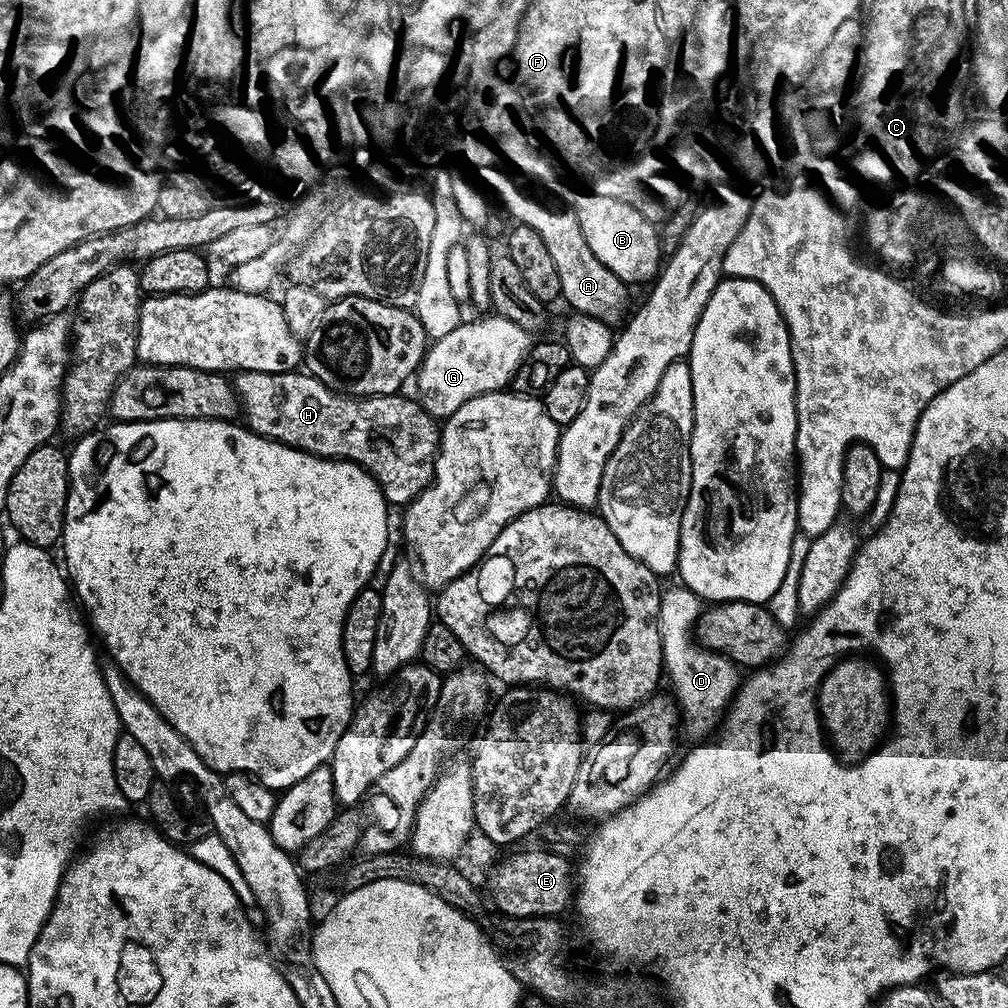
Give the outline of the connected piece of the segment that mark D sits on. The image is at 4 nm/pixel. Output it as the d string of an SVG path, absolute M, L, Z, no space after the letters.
M665 587L660 598L659 622L660 641L664 655L663 671L666 673L666 680L672 683L671 695L674 700L674 695L676 695L675 703L678 705L679 715L680 712L684 715L684 724L688 727L689 734L700 736L696 738L704 738L711 733L708 731L712 727L712 731L717 727L718 721L725 715L732 697L736 694L738 668L727 655L719 651L718 653L707 652L692 641L692 636L688 631L695 626L696 619L700 616L702 601L689 588L675 587Z

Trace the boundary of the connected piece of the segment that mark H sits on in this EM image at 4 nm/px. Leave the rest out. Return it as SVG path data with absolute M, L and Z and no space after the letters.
M297 370L294 372L279 372L278 374L266 374L265 372L237 372L234 376L234 387L236 396L240 399L243 419L246 421L247 427L253 432L257 432L260 436L265 436L268 440L277 440L280 444L289 444L291 448L297 448L303 452L309 452L315 456L325 456L327 460L352 460L358 466L362 466L374 478L374 482L378 482L378 486L382 490L384 499L389 505L407 506L411 504L414 498L418 498L418 494L422 494L422 490L426 490L432 483L432 476L436 472L436 455L440 449L440 429L437 417L431 416L422 405L419 399L412 400L405 394L397 394L394 396L343 396L340 392L336 392L333 388L328 388L322 382L318 382L318 378L309 376L307 371Z

